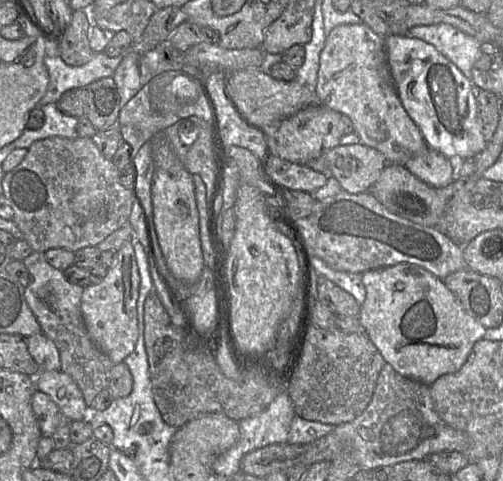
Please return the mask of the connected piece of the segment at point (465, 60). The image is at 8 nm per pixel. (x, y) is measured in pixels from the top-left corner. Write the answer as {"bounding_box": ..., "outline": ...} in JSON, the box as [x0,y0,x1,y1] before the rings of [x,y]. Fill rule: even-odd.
{"bounding_box":[406,24,483,80],"outline":[[[450,24],[416,25],[406,36],[433,45],[470,80],[474,63],[483,56],[480,41]]]}

